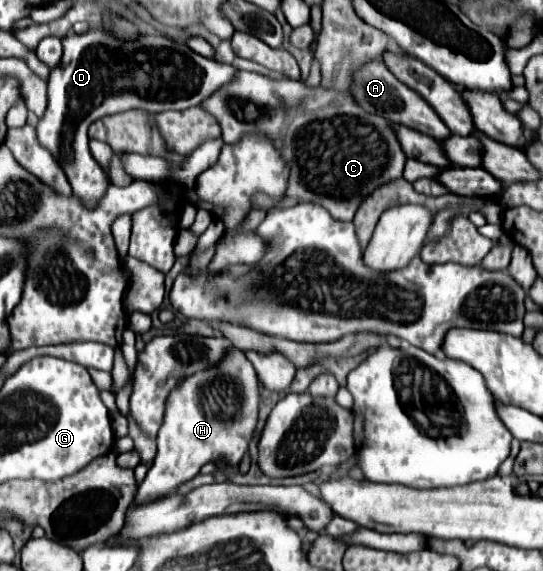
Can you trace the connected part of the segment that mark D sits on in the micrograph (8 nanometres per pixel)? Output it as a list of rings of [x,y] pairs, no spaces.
[[[89,30],[83,36],[67,34],[65,36],[65,64],[53,70],[49,76],[47,90],[47,110],[39,118],[35,130],[37,140],[43,148],[51,152],[57,164],[63,168],[73,194],[85,208],[97,208],[99,200],[105,196],[109,188],[109,178],[99,162],[93,158],[89,150],[87,126],[105,114],[117,114],[125,110],[147,110],[147,112],[163,112],[163,110],[185,110],[191,106],[199,106],[207,96],[217,92],[221,86],[227,86],[235,80],[237,68],[229,64],[221,64],[217,60],[205,58],[193,52],[187,44],[173,42],[165,36],[141,36],[137,42],[123,42],[109,36],[103,30]]]

